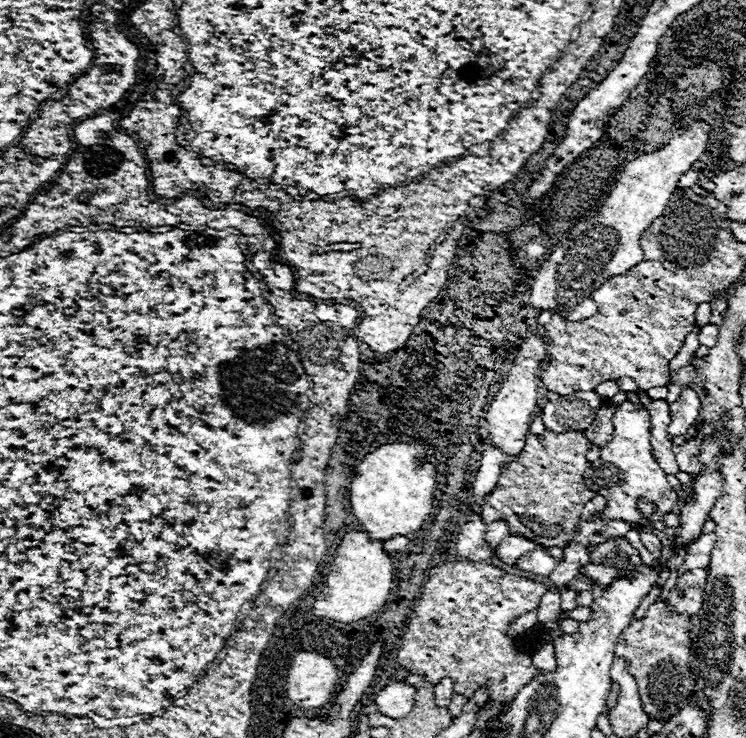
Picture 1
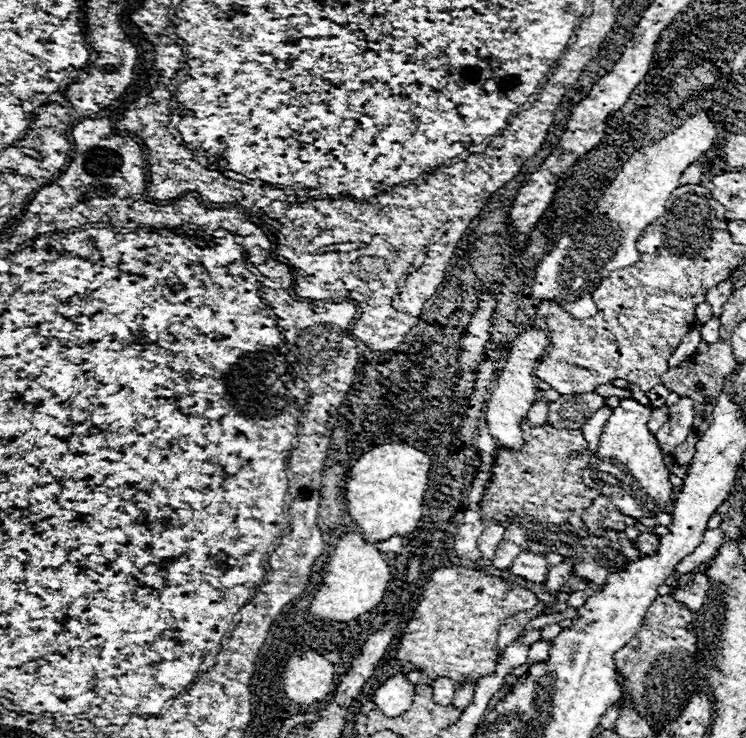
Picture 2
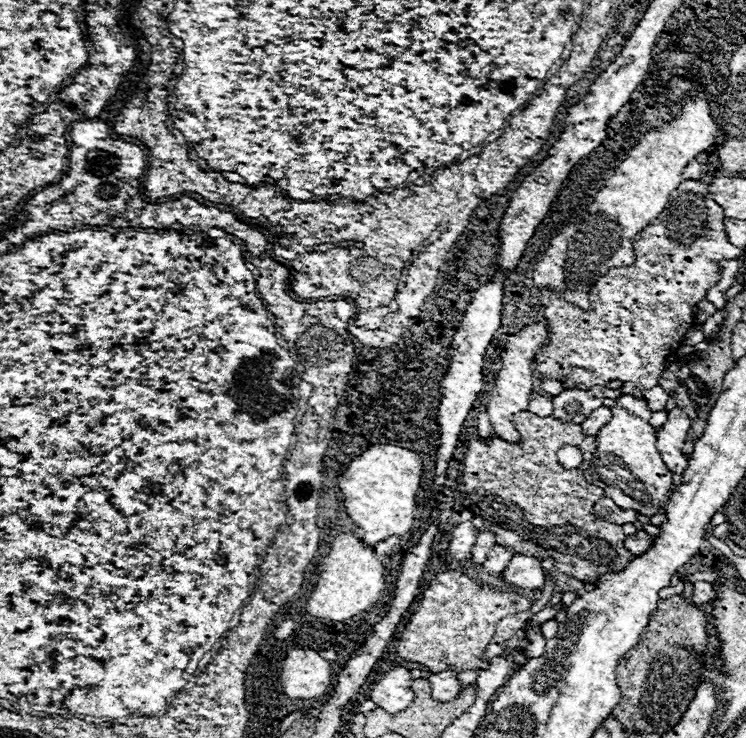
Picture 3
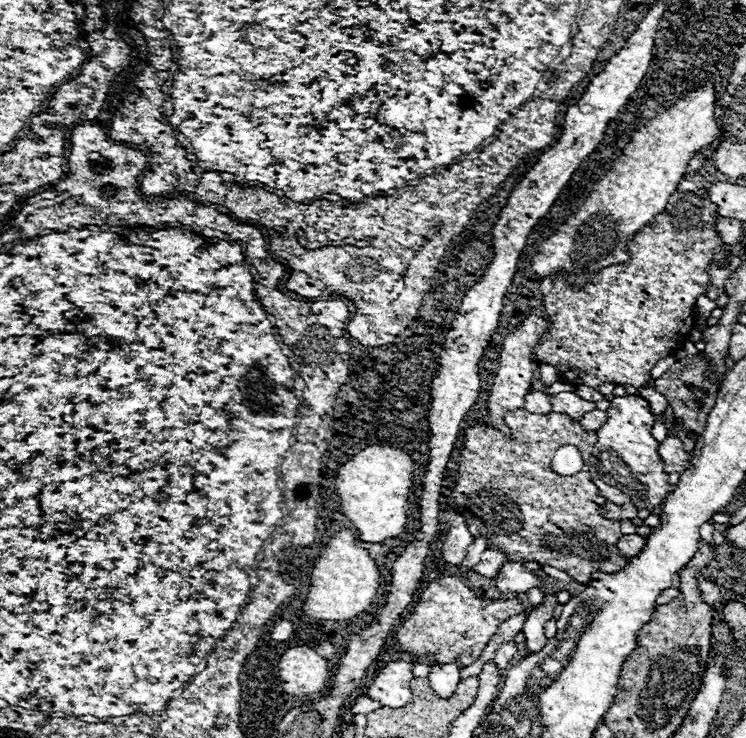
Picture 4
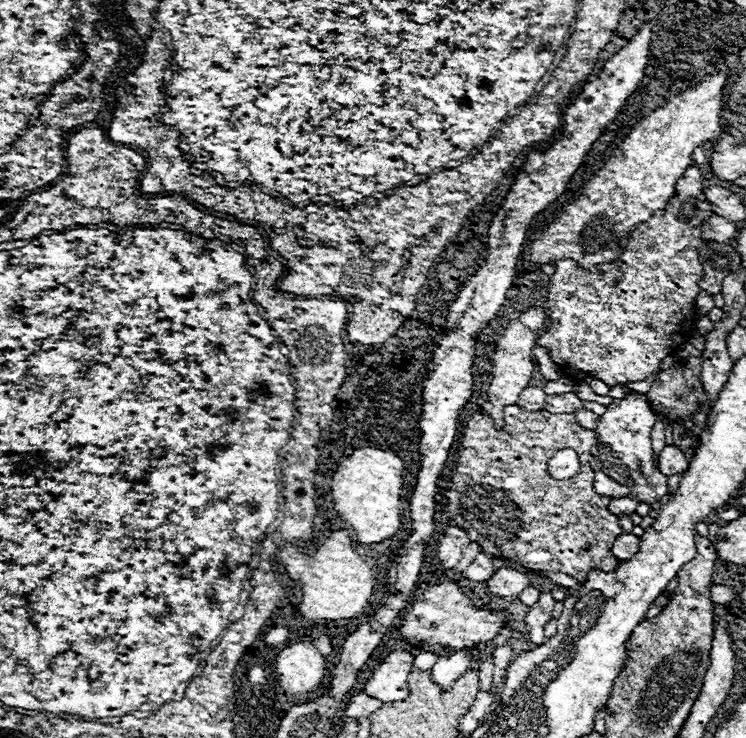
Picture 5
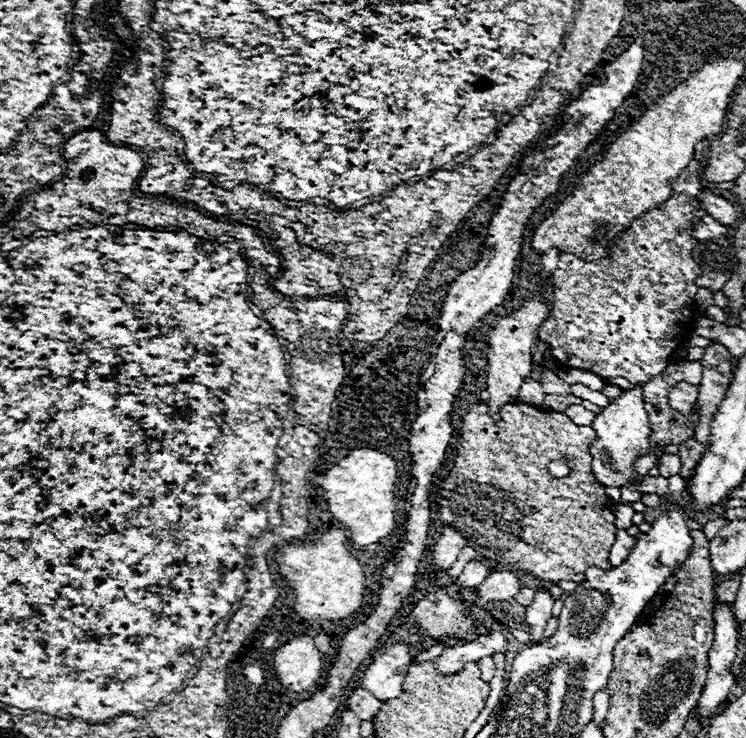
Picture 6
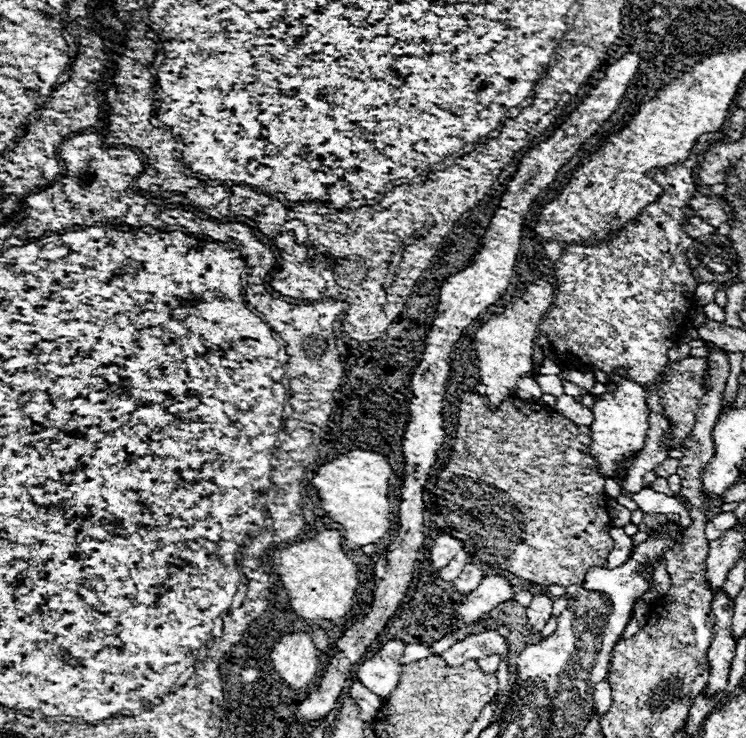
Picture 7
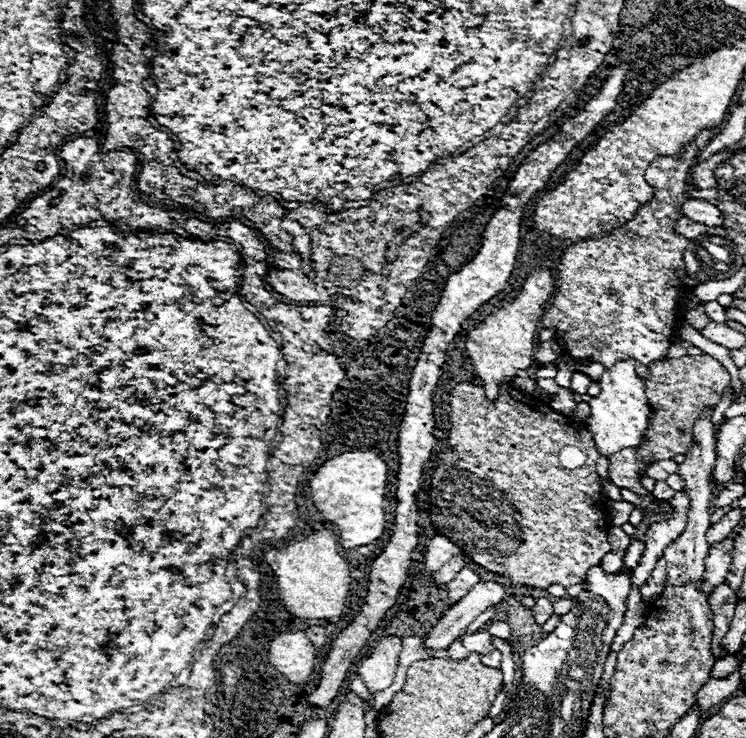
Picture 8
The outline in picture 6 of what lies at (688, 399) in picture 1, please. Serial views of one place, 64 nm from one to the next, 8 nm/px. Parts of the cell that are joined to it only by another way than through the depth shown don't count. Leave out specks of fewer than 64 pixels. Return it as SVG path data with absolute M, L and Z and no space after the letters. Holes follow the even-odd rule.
M662 454L662 460L658 464L658 470L660 470L660 476L664 478L670 478L674 474L680 474L680 456L674 456L674 454Z

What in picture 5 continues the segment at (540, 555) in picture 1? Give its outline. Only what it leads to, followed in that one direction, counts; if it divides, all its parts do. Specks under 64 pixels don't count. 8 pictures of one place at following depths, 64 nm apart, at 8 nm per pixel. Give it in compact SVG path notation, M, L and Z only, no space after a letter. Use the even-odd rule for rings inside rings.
M500 568L494 572L494 576L490 580L486 580L488 592L492 592L494 596L500 596L500 598L518 596L528 586L530 584L528 584L526 574L522 574L514 568Z

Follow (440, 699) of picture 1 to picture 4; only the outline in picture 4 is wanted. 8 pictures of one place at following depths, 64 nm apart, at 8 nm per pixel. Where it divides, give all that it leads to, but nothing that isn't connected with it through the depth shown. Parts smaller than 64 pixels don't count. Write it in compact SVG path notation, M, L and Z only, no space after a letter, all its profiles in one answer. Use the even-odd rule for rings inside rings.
M450 662L450 664L436 664L430 670L430 684L434 688L434 692L438 696L452 696L452 692L456 690L456 684L460 680L460 664L458 662Z

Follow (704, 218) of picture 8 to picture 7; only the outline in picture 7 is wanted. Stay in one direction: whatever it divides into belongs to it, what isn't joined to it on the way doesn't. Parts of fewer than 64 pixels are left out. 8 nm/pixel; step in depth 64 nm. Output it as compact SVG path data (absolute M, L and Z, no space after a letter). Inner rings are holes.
M694 196L688 200L688 208L694 210L694 214L702 220L706 220L708 224L712 224L714 228L718 228L720 224L728 222L728 212L724 210L724 204L716 198L708 198L708 196Z

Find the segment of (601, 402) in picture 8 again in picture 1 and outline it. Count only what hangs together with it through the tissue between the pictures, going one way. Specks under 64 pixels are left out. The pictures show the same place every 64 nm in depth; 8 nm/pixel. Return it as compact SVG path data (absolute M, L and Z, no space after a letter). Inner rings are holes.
M630 400L622 402L614 416L612 416L612 438L608 440L608 444L600 450L600 462L598 468L594 468L594 472L586 472L584 474L584 484L602 494L606 498L606 510L602 512L602 518L618 518L618 520L626 520L632 524L646 524L646 522L654 522L654 520L662 520L664 514L672 512L672 508L678 506L678 494L676 490L668 484L666 480L666 472L658 466L654 454L652 454L652 444L650 444L650 414L646 410L636 408Z

